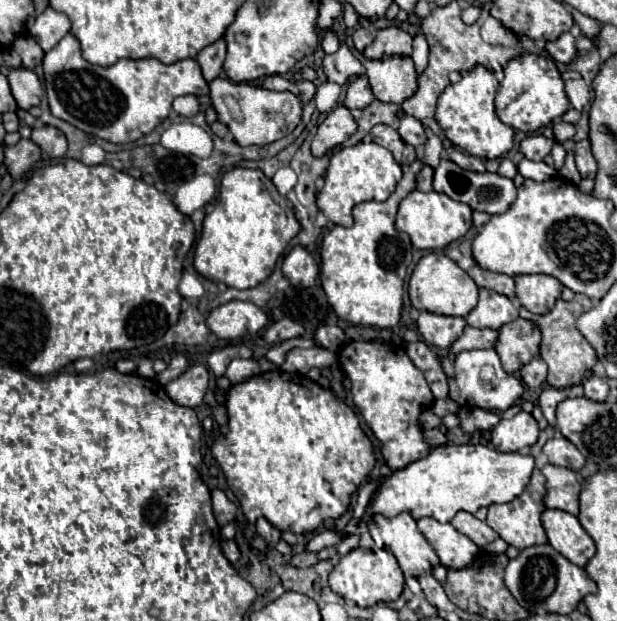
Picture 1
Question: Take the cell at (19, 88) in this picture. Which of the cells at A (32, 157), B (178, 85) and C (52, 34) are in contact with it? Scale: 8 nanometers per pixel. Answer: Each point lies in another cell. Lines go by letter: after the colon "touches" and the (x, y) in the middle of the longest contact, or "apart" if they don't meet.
A: apart
B: touches (43, 85)
C: apart

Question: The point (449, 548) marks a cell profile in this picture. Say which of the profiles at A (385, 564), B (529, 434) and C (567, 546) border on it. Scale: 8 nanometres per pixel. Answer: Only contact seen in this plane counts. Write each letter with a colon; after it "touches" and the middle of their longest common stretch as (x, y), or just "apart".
A: apart
B: apart
C: apart

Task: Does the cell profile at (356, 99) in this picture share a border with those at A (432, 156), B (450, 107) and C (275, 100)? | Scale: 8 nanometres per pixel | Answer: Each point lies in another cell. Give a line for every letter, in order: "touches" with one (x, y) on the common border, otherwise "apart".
A: apart
B: apart
C: apart

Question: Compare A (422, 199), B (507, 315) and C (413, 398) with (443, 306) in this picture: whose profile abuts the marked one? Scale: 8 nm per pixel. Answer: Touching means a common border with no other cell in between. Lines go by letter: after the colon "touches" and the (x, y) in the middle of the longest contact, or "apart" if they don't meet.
A: touches (434, 250)
B: touches (475, 304)
C: apart

